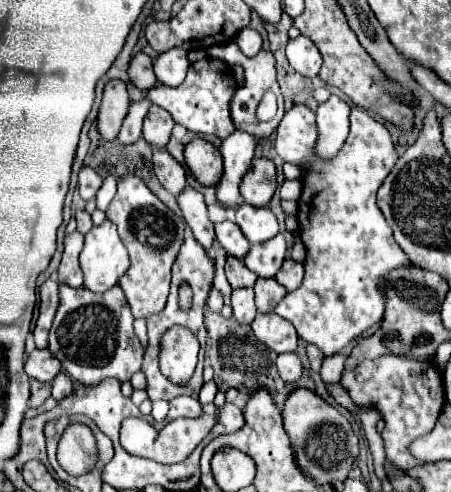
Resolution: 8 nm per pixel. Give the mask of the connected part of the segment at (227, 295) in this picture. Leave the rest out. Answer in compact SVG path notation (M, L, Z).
M219 244L219 246L212 246L212 248L217 253L217 258L215 261L215 276L213 281L213 287L219 290L224 295L224 304L225 302L231 303L231 292L232 288L227 281L225 275L225 264L227 258L227 252Z

